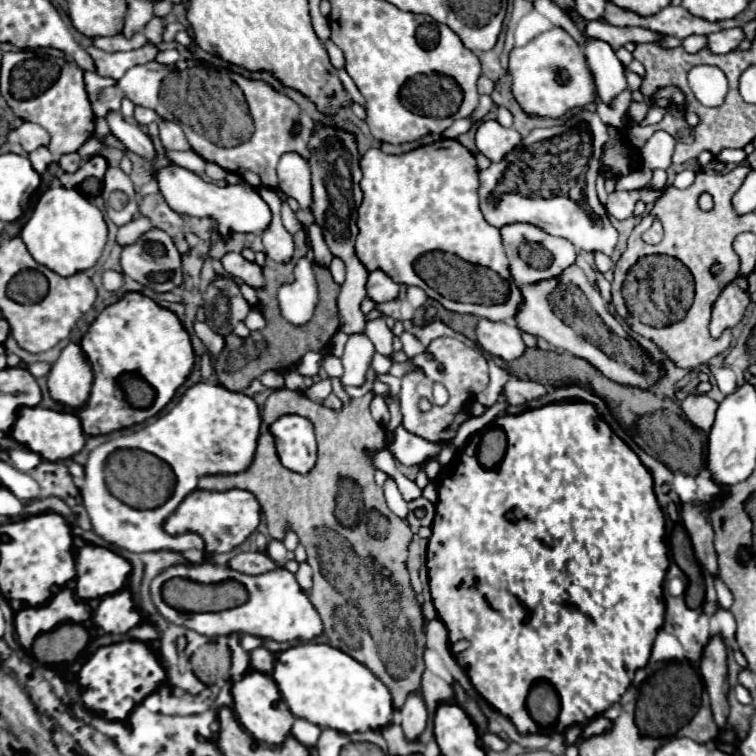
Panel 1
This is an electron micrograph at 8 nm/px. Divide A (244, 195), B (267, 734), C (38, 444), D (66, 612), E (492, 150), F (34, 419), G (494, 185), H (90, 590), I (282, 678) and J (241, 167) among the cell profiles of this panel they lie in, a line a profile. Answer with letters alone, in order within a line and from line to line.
A
B
C F
D
E
G
H
I
J

